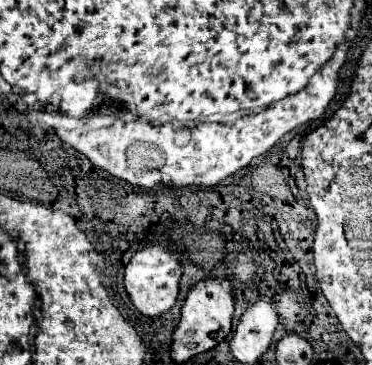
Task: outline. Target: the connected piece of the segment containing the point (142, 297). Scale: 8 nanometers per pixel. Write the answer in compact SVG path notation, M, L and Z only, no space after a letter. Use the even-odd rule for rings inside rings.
M143 243L143 247L133 255L129 265L125 267L125 289L133 301L133 305L143 313L143 315L163 315L169 311L179 295L179 279L183 275L181 261L177 253L163 243Z

